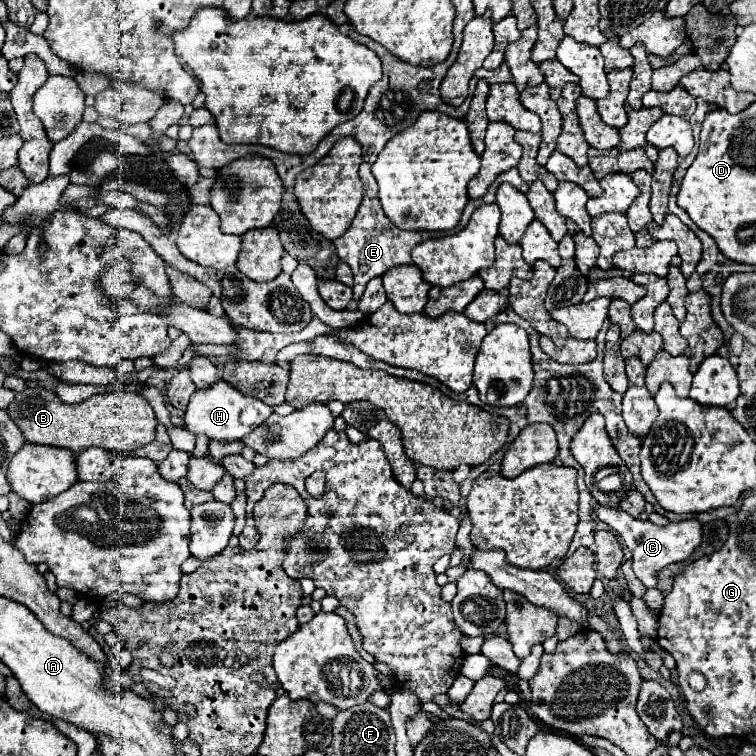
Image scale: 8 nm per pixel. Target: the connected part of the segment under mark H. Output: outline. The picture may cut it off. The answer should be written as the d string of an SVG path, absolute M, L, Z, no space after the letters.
M220 380L212 388L196 390L196 394L190 398L184 420L186 420L186 430L194 436L204 434L208 440L232 442L232 440L242 440L256 426L260 426L270 414L272 414L272 408L268 404L256 398L248 398L242 392L238 392L234 386L230 386L228 382Z

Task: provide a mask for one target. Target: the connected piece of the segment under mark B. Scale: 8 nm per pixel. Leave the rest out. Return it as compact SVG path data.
M26 388L16 394L8 406L8 414L28 442L68 448L72 452L100 446L110 452L130 454L156 436L156 416L152 406L138 392L126 390L96 394L80 404L64 404L46 388Z

